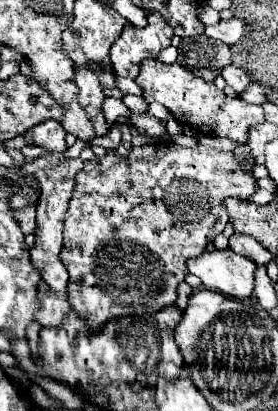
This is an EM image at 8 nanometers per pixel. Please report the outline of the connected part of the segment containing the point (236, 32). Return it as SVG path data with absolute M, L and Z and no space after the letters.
M233 17L228 20L221 20L219 24L215 26L207 26L205 28L205 34L209 38L215 38L215 40L223 40L225 44L233 46L235 42L241 40L245 32L246 24L243 20L237 17Z

